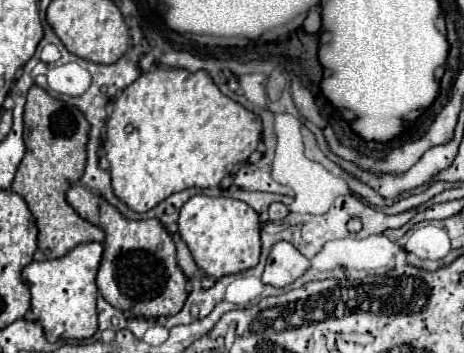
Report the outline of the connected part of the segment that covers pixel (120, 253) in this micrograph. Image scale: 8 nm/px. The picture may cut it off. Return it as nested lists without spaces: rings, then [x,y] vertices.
[[[72,185],[66,193],[68,203],[76,213],[96,227],[104,229],[104,255],[96,277],[100,295],[116,309],[132,311],[140,317],[176,315],[188,297],[188,277],[176,263],[176,245],[172,235],[158,219],[132,221],[126,219],[114,205],[106,203],[102,195],[92,193],[84,185]]]

